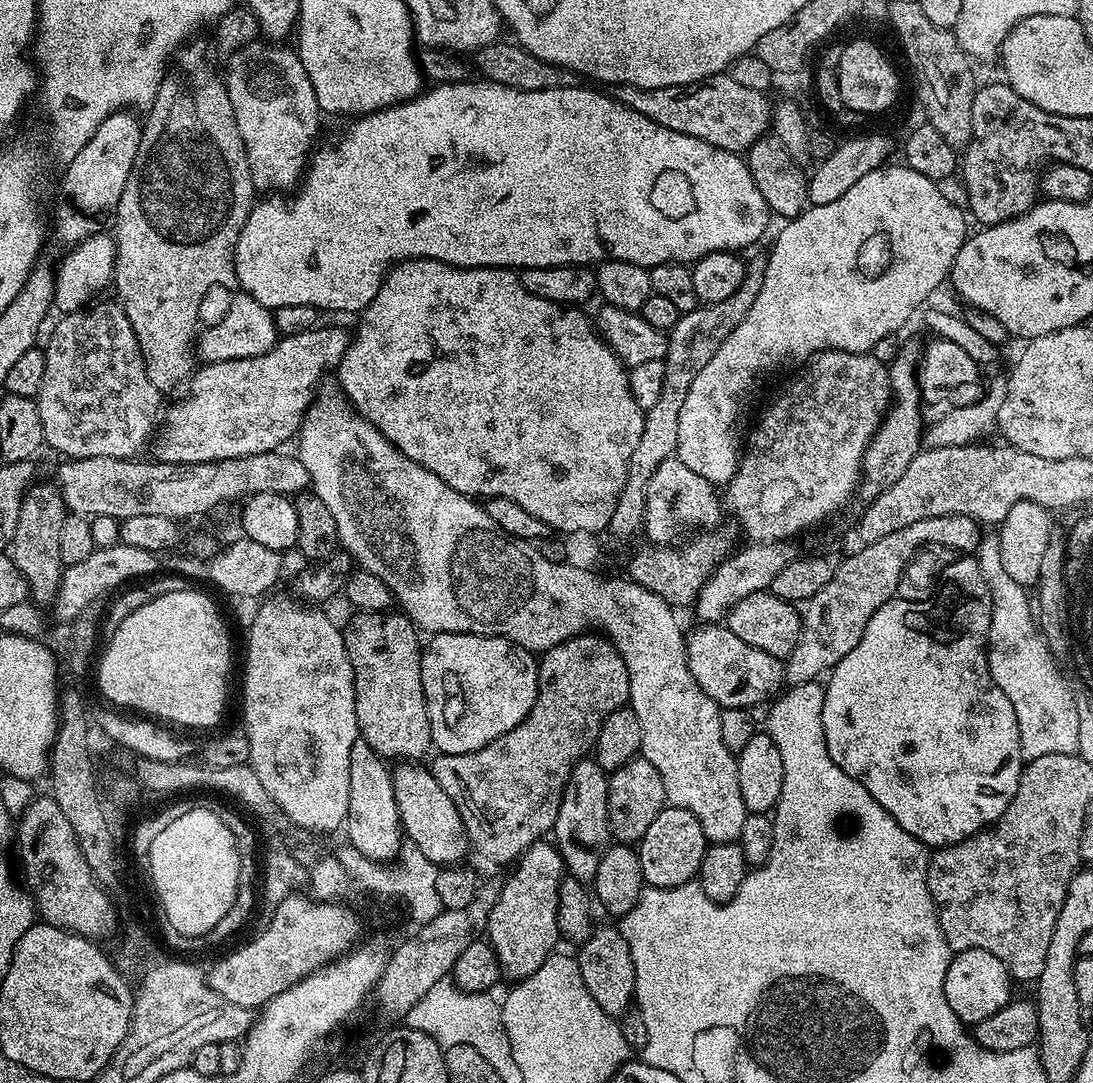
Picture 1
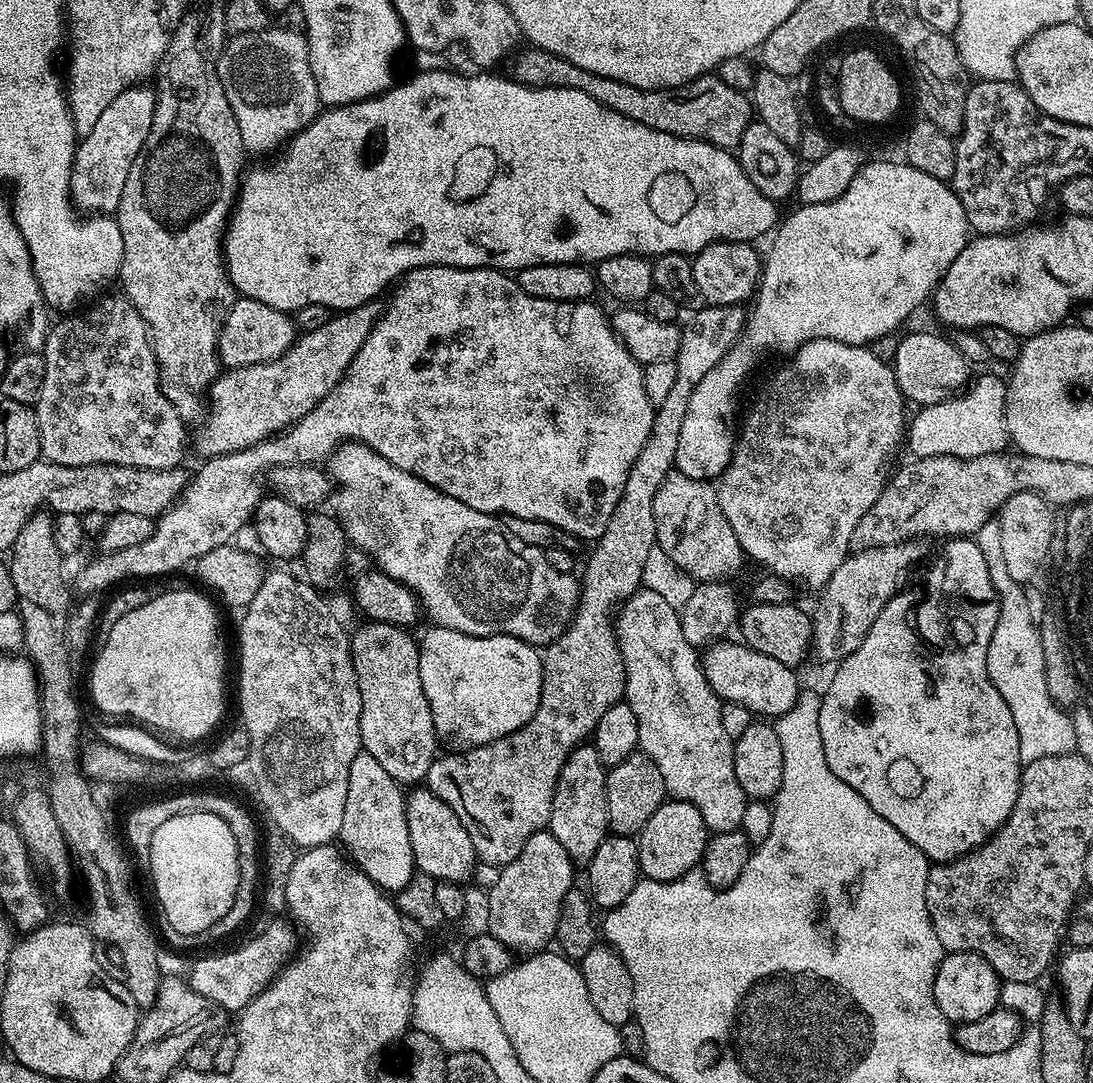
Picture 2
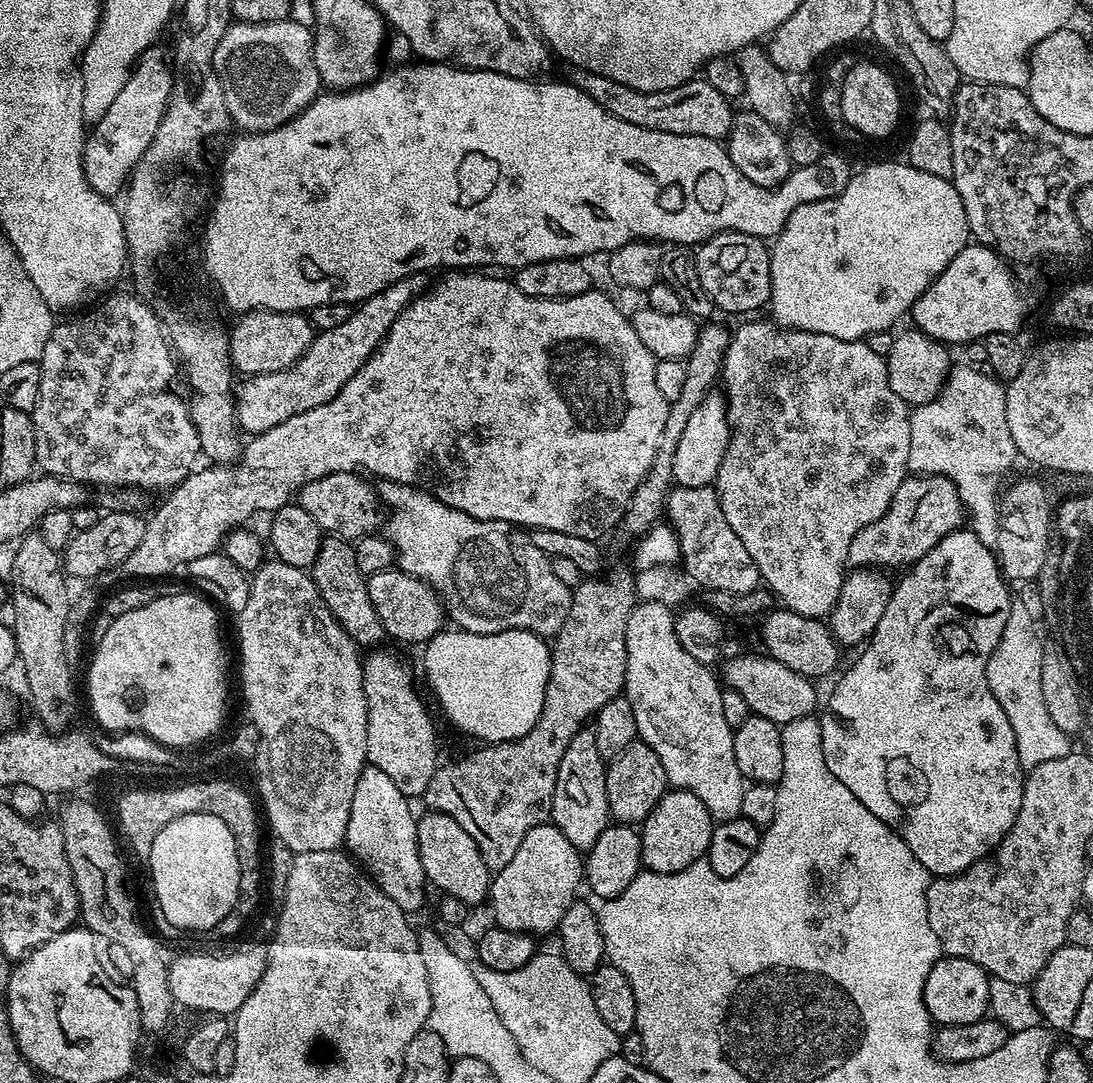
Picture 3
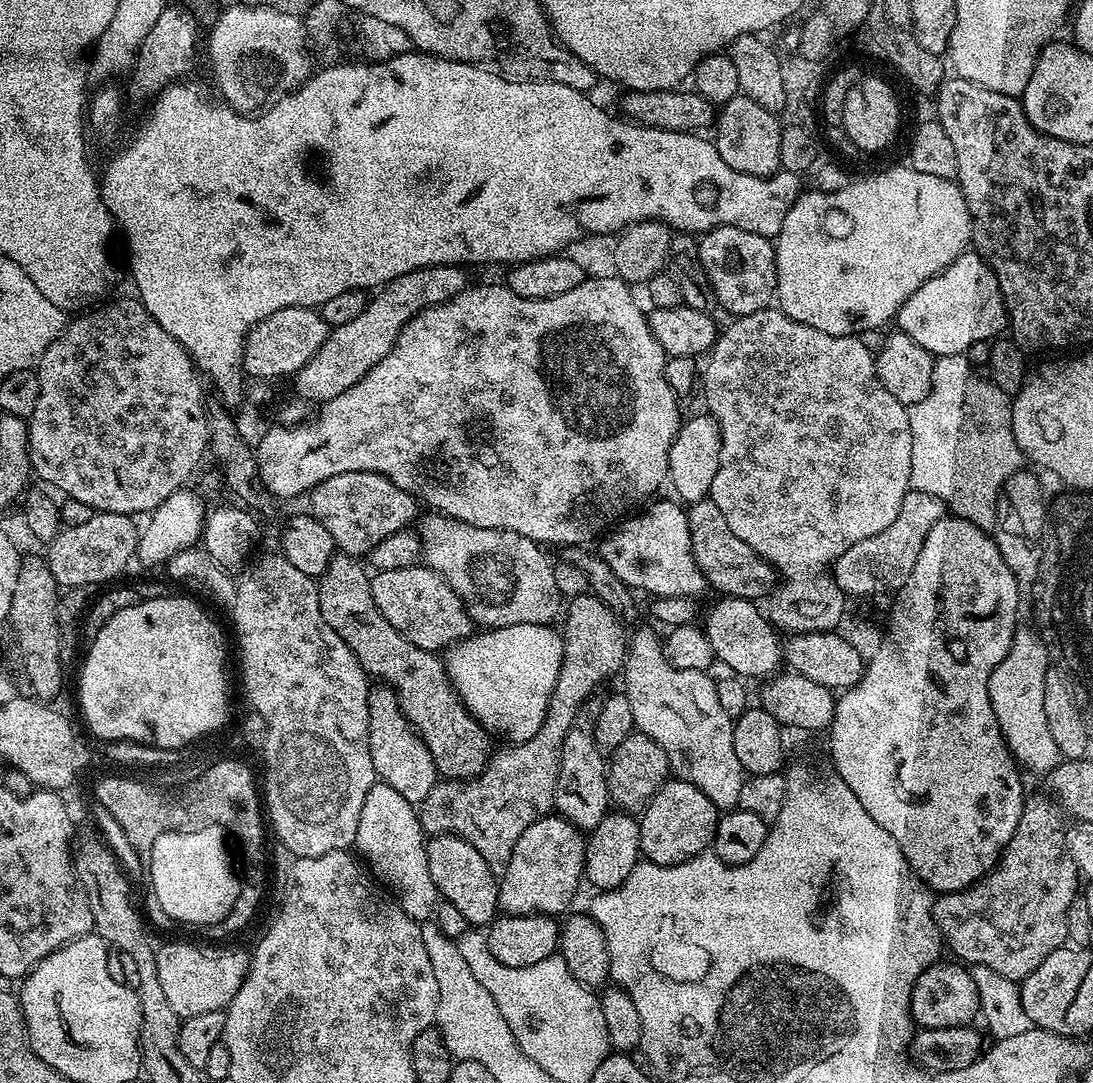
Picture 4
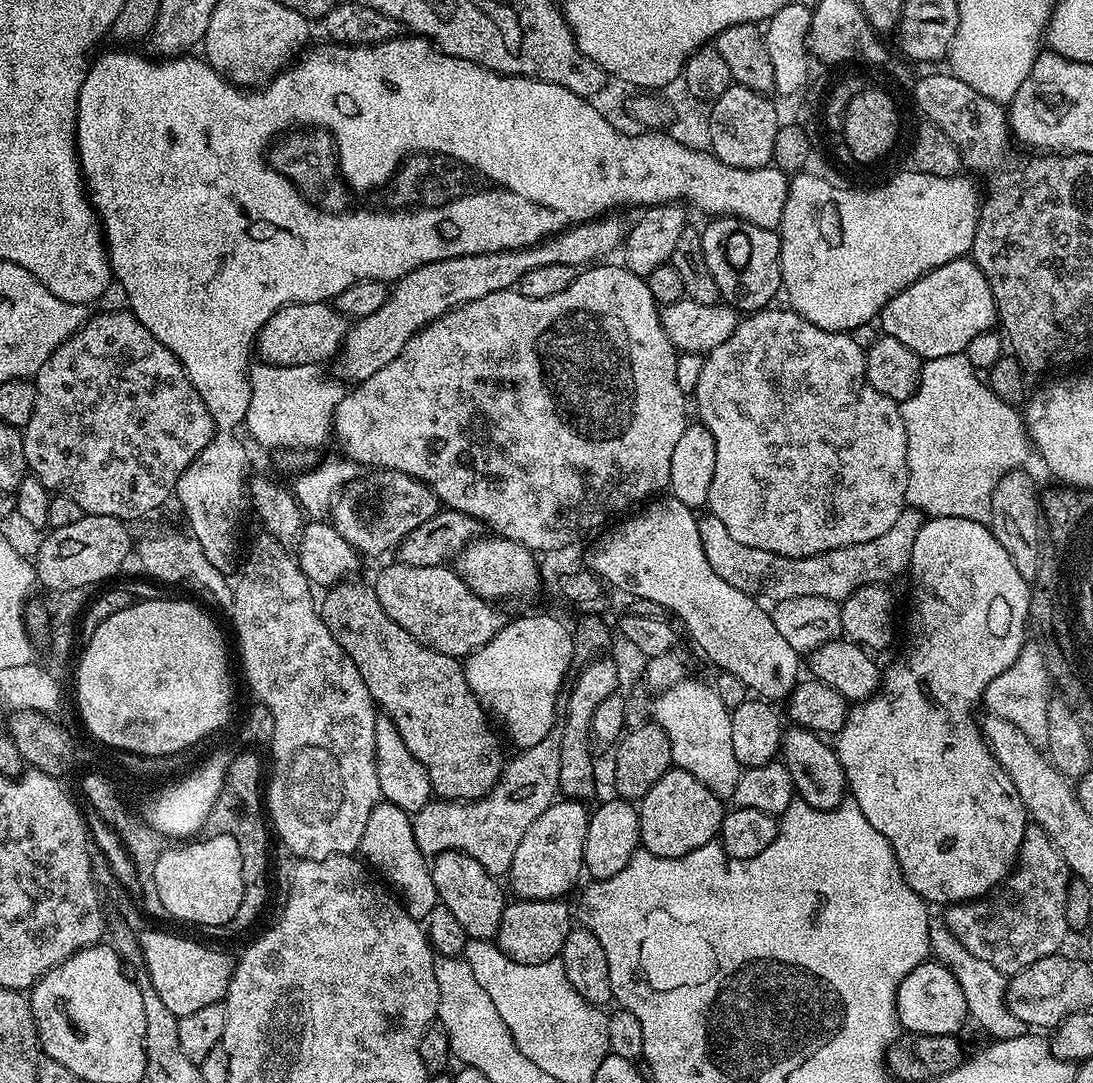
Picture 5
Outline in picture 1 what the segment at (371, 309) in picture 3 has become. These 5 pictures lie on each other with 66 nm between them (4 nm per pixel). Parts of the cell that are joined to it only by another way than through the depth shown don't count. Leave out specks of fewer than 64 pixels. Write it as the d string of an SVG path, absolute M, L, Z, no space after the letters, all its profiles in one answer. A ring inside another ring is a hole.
M317 326L300 334L281 335L276 345L266 354L258 354L258 358L214 362L197 367L187 381L188 393L169 412L167 409L163 417L162 427L154 440L155 459L162 464L201 464L229 460L250 454L275 452L291 436L293 439L300 431L300 423L308 413L308 407L318 395L324 372L339 365L350 343L349 333L344 333L340 328L324 327Z

